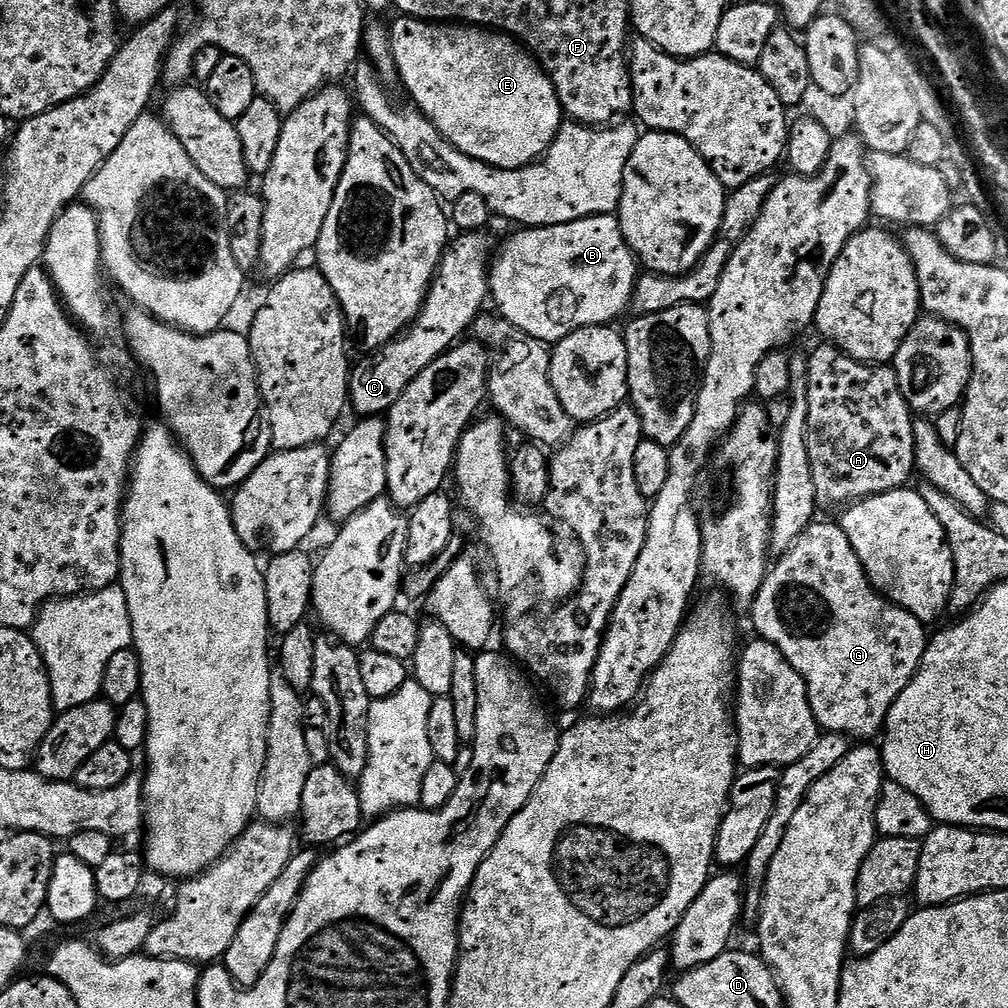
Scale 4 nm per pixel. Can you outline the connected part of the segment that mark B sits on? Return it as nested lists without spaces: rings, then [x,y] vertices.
[[[609,214],[606,216],[587,216],[581,220],[574,222],[566,222],[565,224],[555,224],[554,226],[546,226],[545,228],[524,228],[516,230],[516,233],[505,242],[504,245],[499,245],[498,251],[495,253],[494,259],[490,264],[490,300],[493,304],[496,303],[499,315],[503,319],[510,321],[513,326],[523,332],[525,336],[534,338],[535,340],[543,340],[545,345],[555,345],[557,340],[566,338],[574,330],[579,328],[595,328],[597,326],[608,326],[619,318],[623,312],[629,311],[632,295],[636,289],[636,281],[638,279],[638,261],[634,253],[629,250],[626,238],[620,229],[620,221],[615,215]]]

